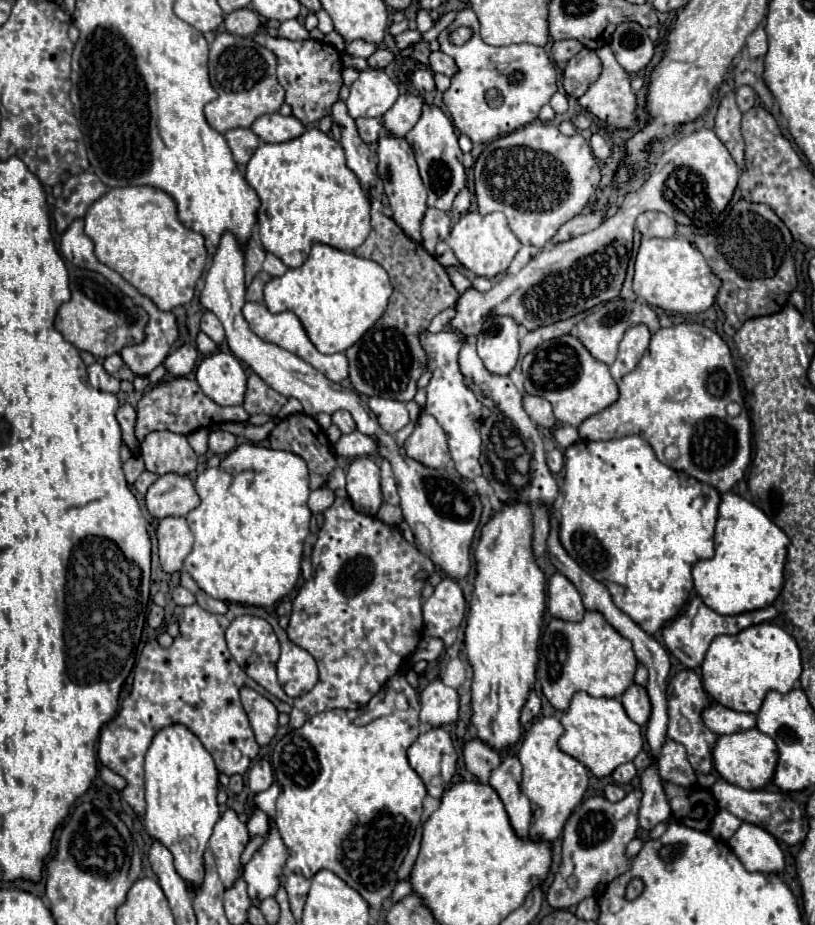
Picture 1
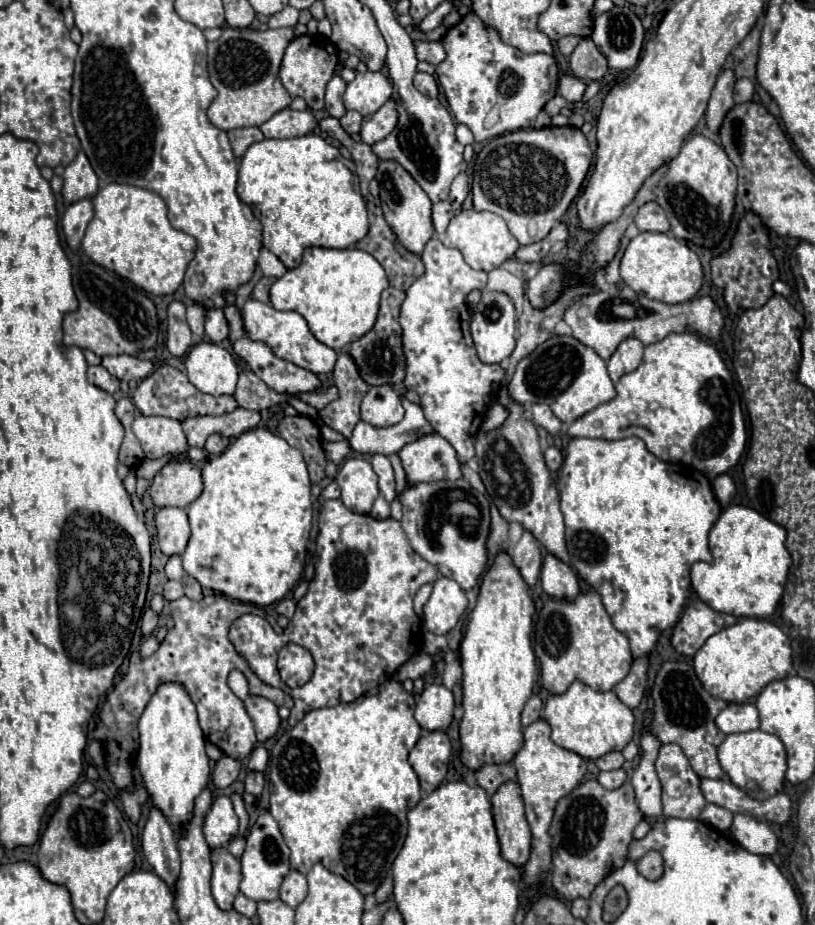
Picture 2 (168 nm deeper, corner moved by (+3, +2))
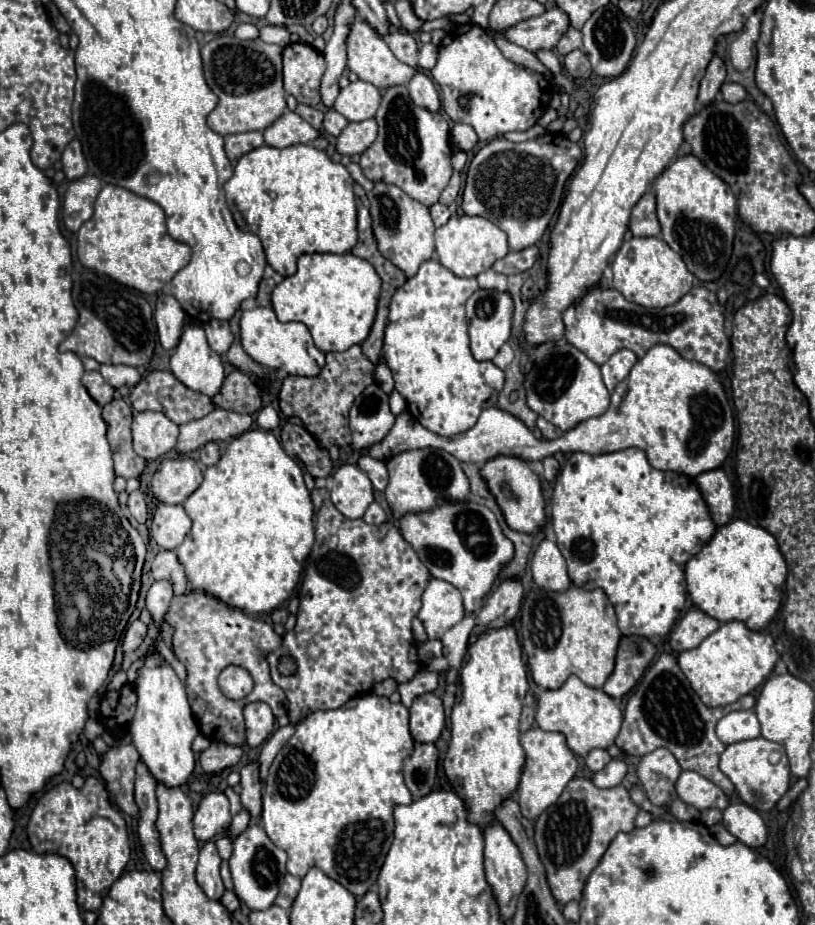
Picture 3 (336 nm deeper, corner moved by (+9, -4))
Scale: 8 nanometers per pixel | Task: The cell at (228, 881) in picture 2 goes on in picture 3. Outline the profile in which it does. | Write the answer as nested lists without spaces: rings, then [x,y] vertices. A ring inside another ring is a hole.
[[[209,840],[201,846],[199,850],[199,864],[197,864],[197,884],[203,888],[203,892],[211,900],[219,900],[221,894],[225,892],[225,886],[219,876],[219,866],[221,858],[215,848],[215,842]]]

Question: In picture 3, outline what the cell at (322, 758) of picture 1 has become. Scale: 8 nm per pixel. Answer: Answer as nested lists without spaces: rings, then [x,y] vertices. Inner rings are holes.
[[[367,694],[367,696],[361,696],[361,698],[355,698],[351,700],[349,704],[341,706],[341,708],[335,708],[335,710],[317,710],[313,714],[309,714],[295,730],[295,734],[289,738],[289,742],[281,748],[281,752],[275,756],[271,768],[269,768],[269,776],[267,776],[267,782],[265,782],[265,794],[263,794],[263,812],[261,812],[261,818],[263,818],[263,828],[267,832],[267,836],[271,838],[271,842],[279,848],[283,848],[287,852],[287,872],[297,876],[297,878],[303,878],[307,874],[309,868],[317,866],[319,870],[323,870],[329,878],[337,880],[341,886],[345,886],[351,894],[355,894],[357,898],[361,898],[377,880],[379,876],[379,870],[383,866],[383,860],[387,856],[387,850],[393,842],[393,808],[397,804],[411,804],[411,794],[403,782],[403,760],[411,754],[415,742],[409,734],[409,710],[397,702],[389,702],[389,698],[383,698],[383,696],[375,696],[375,694]]]

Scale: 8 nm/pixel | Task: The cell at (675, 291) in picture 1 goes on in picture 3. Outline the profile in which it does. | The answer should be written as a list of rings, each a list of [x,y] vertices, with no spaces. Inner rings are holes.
[[[631,238],[623,242],[613,264],[613,286],[629,300],[645,308],[665,308],[675,304],[693,286],[693,274],[677,252],[661,238]]]

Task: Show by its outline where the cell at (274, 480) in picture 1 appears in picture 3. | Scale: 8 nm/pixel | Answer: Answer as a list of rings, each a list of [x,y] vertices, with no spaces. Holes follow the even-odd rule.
[[[247,430],[237,436],[221,456],[219,464],[205,470],[201,486],[183,502],[193,520],[191,532],[175,552],[185,566],[193,588],[203,590],[229,606],[247,614],[271,612],[283,604],[295,590],[305,558],[315,544],[313,502],[303,482],[303,472],[293,458],[285,454],[279,440],[269,430]]]

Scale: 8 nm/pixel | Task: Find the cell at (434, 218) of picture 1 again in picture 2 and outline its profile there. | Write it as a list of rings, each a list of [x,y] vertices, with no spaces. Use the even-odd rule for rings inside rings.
[[[437,202],[433,204],[433,228],[437,234],[443,234],[449,220],[453,218],[453,210],[449,202]]]

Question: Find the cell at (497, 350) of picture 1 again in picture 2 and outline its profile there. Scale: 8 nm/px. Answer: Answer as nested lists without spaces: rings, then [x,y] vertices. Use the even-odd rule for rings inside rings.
[[[483,292],[481,302],[473,308],[471,334],[477,356],[485,364],[499,364],[509,358],[515,348],[515,308],[507,294],[503,292]]]

